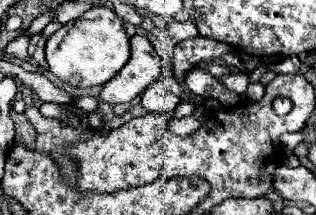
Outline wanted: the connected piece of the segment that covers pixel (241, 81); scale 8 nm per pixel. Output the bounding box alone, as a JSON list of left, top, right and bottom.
[222,74,250,96]

